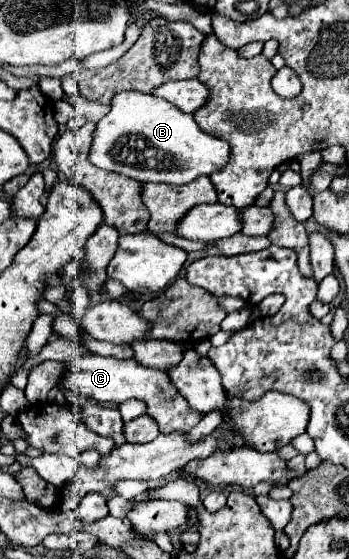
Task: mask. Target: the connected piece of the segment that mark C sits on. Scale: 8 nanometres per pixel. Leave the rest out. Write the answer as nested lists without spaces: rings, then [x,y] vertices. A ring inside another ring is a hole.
[[[86,353],[78,359],[64,361],[64,371],[58,383],[64,383],[68,391],[72,391],[78,397],[88,397],[94,401],[114,401],[124,403],[126,399],[142,399],[148,405],[148,415],[160,425],[160,433],[174,433],[174,431],[190,431],[202,415],[196,411],[190,411],[186,405],[186,399],[178,393],[178,389],[172,385],[170,377],[162,371],[148,369],[138,365],[134,359],[130,361],[118,361],[112,357],[100,357],[94,353]]]

